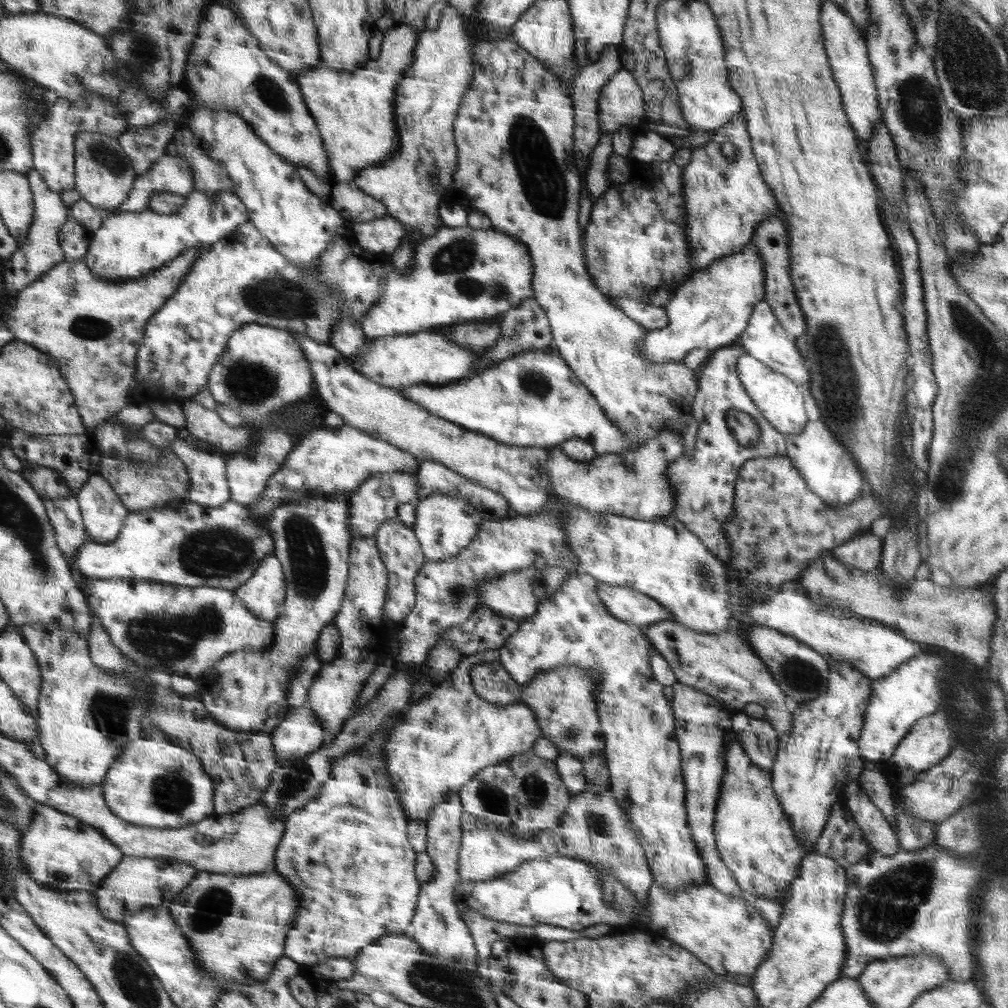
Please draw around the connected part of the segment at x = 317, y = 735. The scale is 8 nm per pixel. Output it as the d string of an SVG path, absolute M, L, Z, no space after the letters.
M307 707L290 710L270 733L278 756L278 766L284 764L284 760L298 760L323 746L323 728L316 714Z

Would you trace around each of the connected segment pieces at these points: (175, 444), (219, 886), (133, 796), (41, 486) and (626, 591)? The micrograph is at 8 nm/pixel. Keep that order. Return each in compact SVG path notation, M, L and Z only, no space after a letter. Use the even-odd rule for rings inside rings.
M178 436L170 444L170 449L184 461L190 473L192 487L186 494L186 500L203 507L221 507L232 500L226 472L228 459L220 451L214 447L210 451L200 450Z
M276 868L274 871L250 875L199 871L198 876L170 904L170 911L193 946L205 977L210 980L226 979L240 984L252 984L268 978L278 960L284 956L284 943L301 903L297 890Z
M146 727L140 738L133 740L122 751L117 762L110 767L108 775L102 782L105 800L114 813L130 824L142 824L156 828L171 826L185 827L215 814L216 803L213 798L216 786L201 764L201 759L188 749L178 745L172 737L160 728Z
M24 468L21 474L37 491L38 496L46 499L66 499L72 492L67 490L64 476L54 468Z
M597 580L597 595L606 605L610 615L644 629L658 621L673 620L667 608L633 588L606 584Z

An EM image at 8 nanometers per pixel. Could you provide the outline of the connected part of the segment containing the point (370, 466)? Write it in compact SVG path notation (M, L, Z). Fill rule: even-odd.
M346 424L341 427L318 429L311 432L310 436L302 438L298 446L290 452L282 468L269 479L268 490L261 498L256 502L245 504L244 507L252 517L269 518L273 510L285 502L305 498L316 491L329 494L353 491L374 474L408 471L416 475L418 470L420 461L413 453L381 440L380 437L374 437L372 433Z

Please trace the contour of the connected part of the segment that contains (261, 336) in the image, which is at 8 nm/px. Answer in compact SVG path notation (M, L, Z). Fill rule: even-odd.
M243 324L226 343L218 362L210 369L207 389L217 404L228 404L245 415L250 426L263 426L274 411L308 396L314 376L300 341L286 329Z

